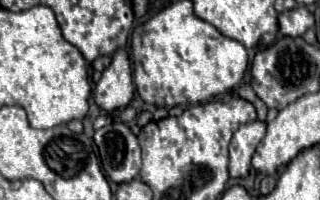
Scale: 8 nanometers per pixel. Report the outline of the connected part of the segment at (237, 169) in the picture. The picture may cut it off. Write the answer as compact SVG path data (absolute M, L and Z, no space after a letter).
M255 120L239 126L239 130L233 134L229 144L229 174L233 178L241 178L249 174L251 168L251 154L255 152L257 144L265 136L267 122Z

